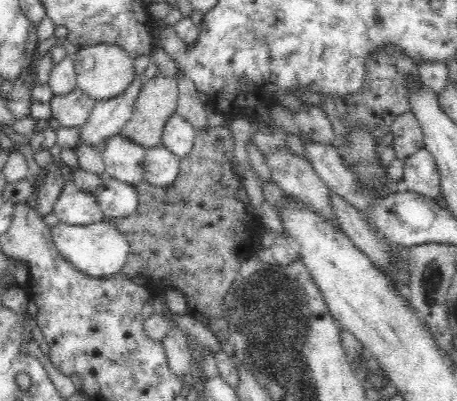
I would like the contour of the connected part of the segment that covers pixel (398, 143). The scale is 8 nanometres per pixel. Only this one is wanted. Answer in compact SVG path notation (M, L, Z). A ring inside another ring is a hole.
M412 112L400 114L390 126L395 158L405 160L424 147L422 126Z

